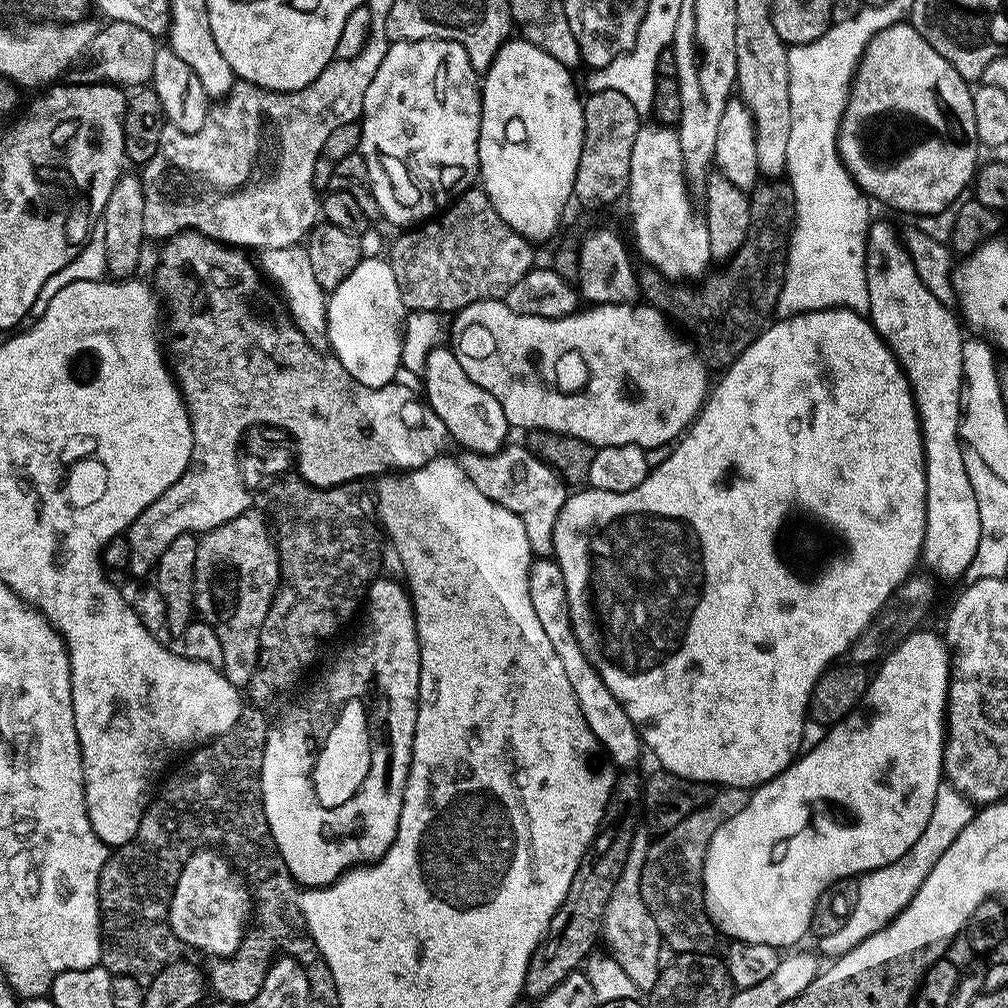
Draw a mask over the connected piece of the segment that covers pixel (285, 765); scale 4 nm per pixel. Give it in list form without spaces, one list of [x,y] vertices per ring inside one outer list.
[[[376,578],[368,585],[366,606],[368,613],[364,616],[364,629],[353,644],[348,644],[340,652],[340,657],[309,686],[293,704],[288,704],[280,712],[280,717],[269,727],[262,770],[260,771],[262,798],[268,800],[268,825],[276,843],[276,850],[289,868],[297,885],[304,888],[326,888],[339,880],[345,872],[366,864],[381,860],[396,840],[398,818],[402,814],[404,787],[408,785],[408,771],[412,761],[412,743],[414,742],[414,726],[418,718],[418,702],[420,701],[420,643],[416,629],[416,615],[412,609],[412,597],[408,589],[399,579],[382,580]]]

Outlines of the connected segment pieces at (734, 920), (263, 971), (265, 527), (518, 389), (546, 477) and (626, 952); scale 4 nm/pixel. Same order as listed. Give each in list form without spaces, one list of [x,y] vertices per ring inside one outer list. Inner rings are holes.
[[[917,630],[911,636],[905,637],[883,657],[884,665],[871,677],[866,699],[859,705],[858,710],[849,712],[839,724],[831,725],[824,740],[818,742],[809,753],[793,760],[785,772],[779,772],[773,780],[767,780],[765,784],[759,785],[749,795],[746,807],[739,814],[734,814],[730,822],[722,822],[722,826],[714,830],[714,838],[710,838],[710,846],[704,859],[704,910],[721,937],[728,936],[729,941],[762,942],[762,946],[770,946],[777,950],[794,947],[804,935],[809,935],[814,906],[822,890],[826,890],[834,882],[859,878],[866,872],[902,858],[926,829],[926,824],[930,821],[931,808],[934,806],[935,794],[944,775],[950,649],[943,635],[936,633],[935,636],[932,632],[924,631]]]
[[[299,907],[280,910],[280,913],[281,921],[271,921],[268,918],[261,924],[253,923],[247,929],[246,935],[232,956],[217,959],[216,965],[210,970],[207,969],[206,984],[211,995],[213,992],[214,995],[221,996],[228,1004],[247,1006],[254,998],[258,998],[258,992],[262,990],[264,979],[268,976],[268,970],[273,961],[277,959],[278,953],[281,952],[289,957],[295,957],[304,965],[304,972],[308,976],[308,987],[313,997],[328,996],[329,1001],[336,1001],[338,998],[336,983],[322,954],[311,942],[300,944],[300,940],[309,939],[309,934],[308,929],[304,927],[304,919]],[[279,948],[282,951],[278,951]]]
[[[256,511],[238,514],[238,518],[203,533],[196,542],[194,562],[195,615],[218,634],[222,645],[220,668],[226,679],[241,690],[247,689],[257,675],[262,626],[280,589],[276,542],[269,521],[267,524],[263,514]]]
[[[503,299],[474,302],[470,306],[460,309],[451,317],[452,341],[450,341],[450,347],[452,353],[456,355],[458,366],[462,366],[462,370],[466,370],[466,378],[470,378],[470,382],[478,382],[478,386],[482,386],[482,390],[486,390],[486,394],[494,394],[494,398],[498,398],[498,406],[502,406],[502,414],[506,414],[509,429],[554,430],[558,434],[570,434],[574,438],[582,438],[595,449],[606,446],[626,446],[627,444],[648,449],[659,444],[673,443],[696,419],[696,415],[700,413],[705,400],[710,395],[710,380],[708,384],[710,372],[704,361],[700,359],[695,347],[687,339],[679,340],[672,333],[673,325],[663,315],[653,314],[654,309],[647,302],[598,304],[595,305],[594,310],[588,310],[592,312],[584,311],[577,310],[562,318],[538,318],[530,314],[514,314],[514,310],[510,310],[510,306]]]
[[[523,443],[511,444],[498,449],[494,454],[485,456],[480,452],[468,452],[466,456],[468,460],[463,461],[463,466],[468,472],[470,482],[474,482],[474,486],[478,486],[478,490],[482,490],[482,494],[486,494],[486,498],[490,498],[490,502],[494,502],[498,506],[510,510],[510,514],[518,514],[518,518],[522,518],[522,522],[526,526],[526,538],[530,538],[533,553],[540,558],[551,557],[554,546],[554,522],[558,522],[558,514],[570,495],[569,489],[561,480],[560,475],[549,464],[538,459],[527,446]]]
[[[638,828],[631,838],[630,850],[627,851],[627,856],[624,859],[622,875],[615,883],[601,928],[603,941],[607,942],[609,946],[607,948],[609,955],[615,958],[615,961],[618,962],[622,970],[625,970],[626,975],[634,982],[637,989],[642,992],[651,991],[653,986],[657,984],[662,967],[660,952],[664,950],[660,931],[654,923],[654,918],[646,910],[641,892],[642,866],[645,865],[646,854],[651,845],[651,833],[647,829]]]

